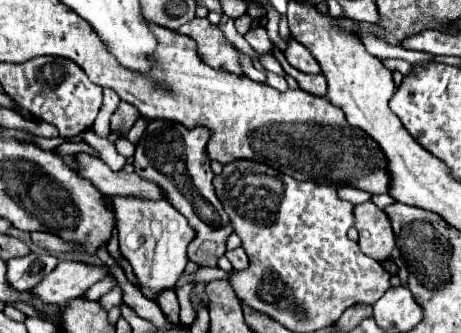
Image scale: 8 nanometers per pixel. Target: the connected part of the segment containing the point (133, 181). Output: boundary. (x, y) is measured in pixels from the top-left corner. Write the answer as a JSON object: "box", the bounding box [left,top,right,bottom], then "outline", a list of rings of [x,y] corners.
{"box":[80,153,164,201],"outline":[[[80,153],[80,159],[84,159],[84,177],[100,187],[104,195],[126,195],[152,201],[164,199],[164,191],[156,183],[140,177],[138,173],[114,173],[102,159],[90,157],[86,153]]]}

